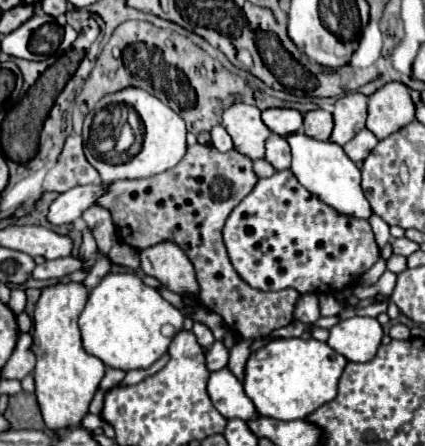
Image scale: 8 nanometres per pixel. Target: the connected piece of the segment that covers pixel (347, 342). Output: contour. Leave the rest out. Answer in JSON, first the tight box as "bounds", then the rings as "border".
{"bounds":[327,317,383,363],"border":[[[351,317],[339,321],[329,331],[327,345],[341,353],[347,361],[367,363],[375,357],[383,337],[383,329],[373,317]]]}

